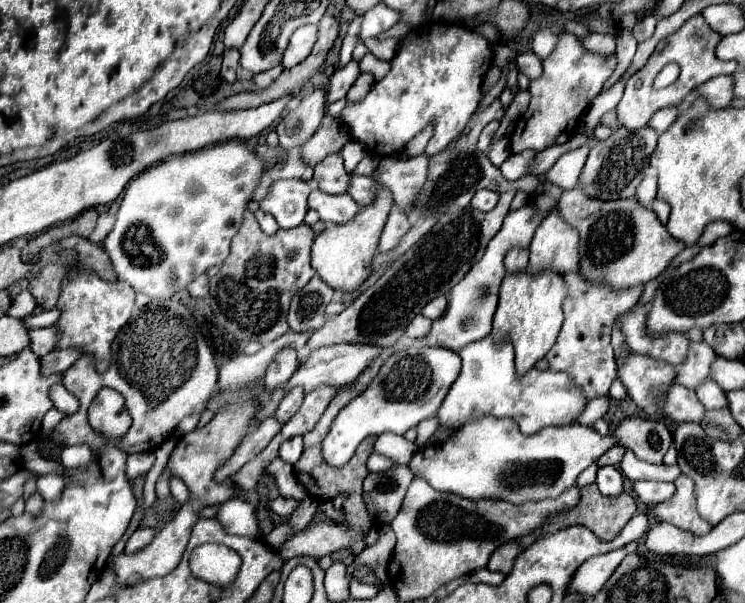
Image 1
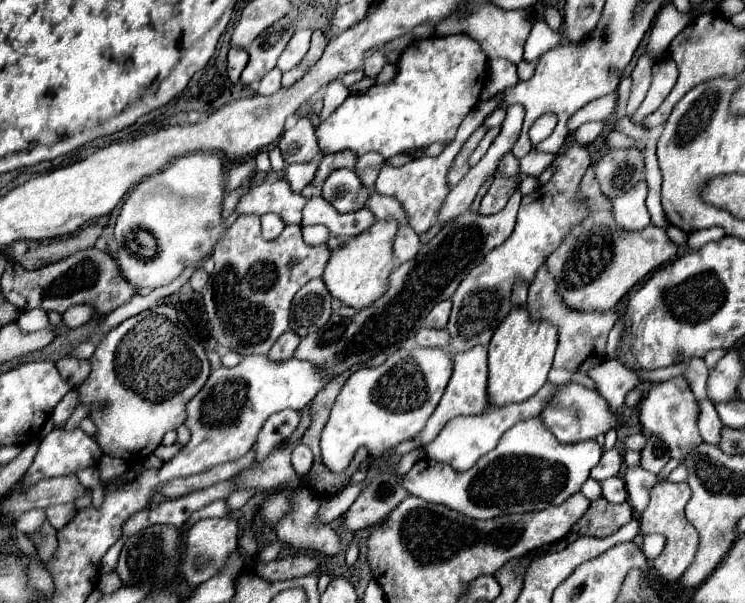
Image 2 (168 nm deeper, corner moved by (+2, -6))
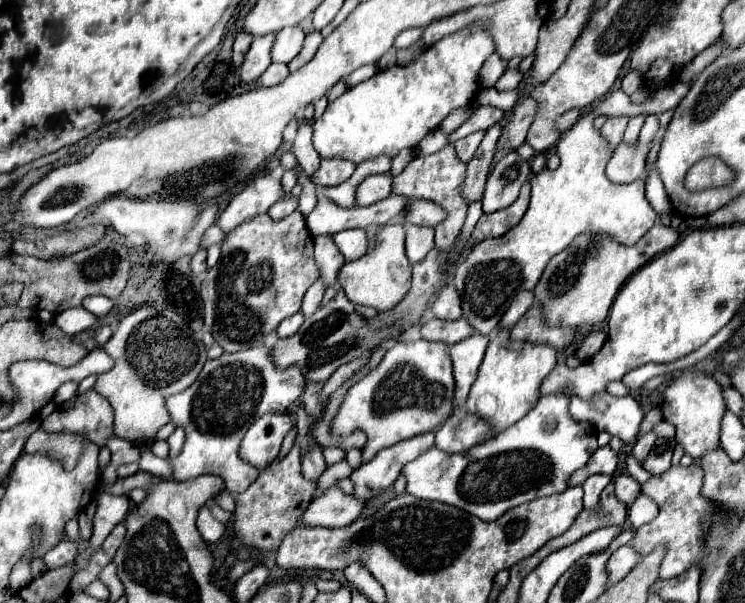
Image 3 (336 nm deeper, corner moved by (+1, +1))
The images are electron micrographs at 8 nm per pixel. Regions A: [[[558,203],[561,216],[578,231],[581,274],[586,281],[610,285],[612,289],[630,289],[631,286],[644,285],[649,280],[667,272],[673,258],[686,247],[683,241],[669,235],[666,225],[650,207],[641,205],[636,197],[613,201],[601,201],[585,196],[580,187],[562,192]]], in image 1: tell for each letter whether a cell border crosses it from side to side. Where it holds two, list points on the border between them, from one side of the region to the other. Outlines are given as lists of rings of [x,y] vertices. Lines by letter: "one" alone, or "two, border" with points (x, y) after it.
A: one

